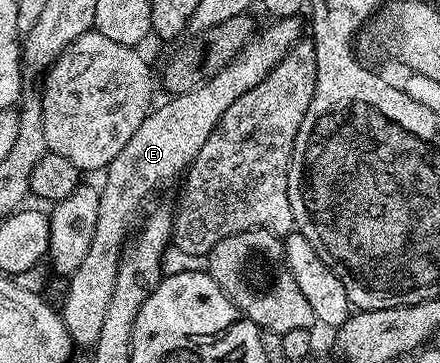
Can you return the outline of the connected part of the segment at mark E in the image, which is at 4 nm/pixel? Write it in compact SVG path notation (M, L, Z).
M298 17L268 21L268 26L254 34L242 52L228 66L221 68L217 76L206 78L193 92L168 97L168 102L160 106L158 103L141 128L129 136L129 144L125 144L106 166L107 179L98 187L97 229L93 232L89 252L85 252L85 260L81 260L81 265L69 275L68 282L71 283L61 305L63 323L76 347L94 347L97 336L101 336L101 324L113 297L123 244L148 209L147 201L154 196L155 190L186 171L197 152L201 152L201 144L209 140L213 128L221 116L225 116L229 104L245 96L249 88L257 88L257 84L261 84L261 80L265 80L272 68L300 41L299 21Z

